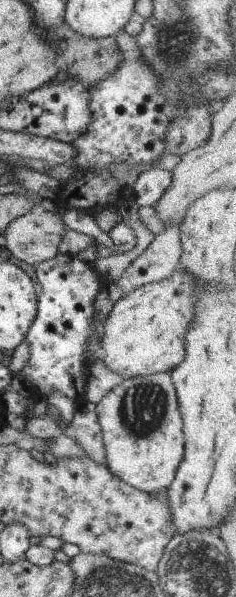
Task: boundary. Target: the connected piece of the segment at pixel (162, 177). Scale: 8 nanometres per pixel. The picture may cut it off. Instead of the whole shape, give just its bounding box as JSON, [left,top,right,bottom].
[132,168,172,207]

